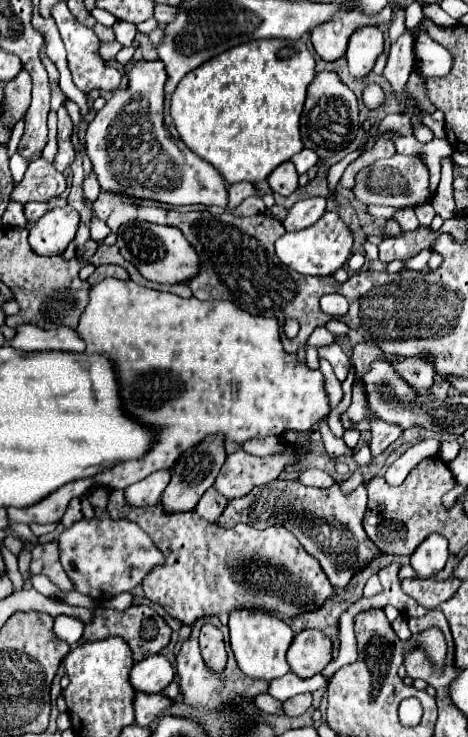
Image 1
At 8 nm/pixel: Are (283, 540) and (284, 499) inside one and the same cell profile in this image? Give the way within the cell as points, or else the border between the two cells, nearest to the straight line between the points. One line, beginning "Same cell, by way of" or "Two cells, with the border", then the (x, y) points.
Two cells, with the border (229, 528), (235, 527), (240, 523), (259, 527), (261, 530), (273, 526), (285, 526), (298, 539), (306, 553), (317, 559), (322, 571), (326, 575)

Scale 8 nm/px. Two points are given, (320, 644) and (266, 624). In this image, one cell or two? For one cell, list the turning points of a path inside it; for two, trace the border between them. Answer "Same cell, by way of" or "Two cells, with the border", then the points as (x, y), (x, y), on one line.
Two cells, with the border (291, 672), (290, 664), (287, 660), (287, 652), (289, 651), (290, 645), (292, 644), (292, 641), (294, 640), (296, 633)

